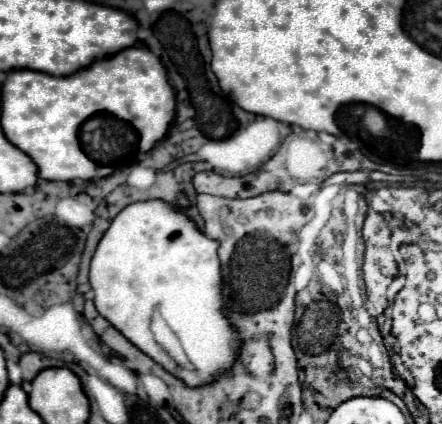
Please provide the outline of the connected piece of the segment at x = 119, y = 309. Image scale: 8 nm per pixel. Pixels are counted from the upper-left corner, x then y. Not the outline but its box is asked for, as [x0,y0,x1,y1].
[90,200,240,386]

